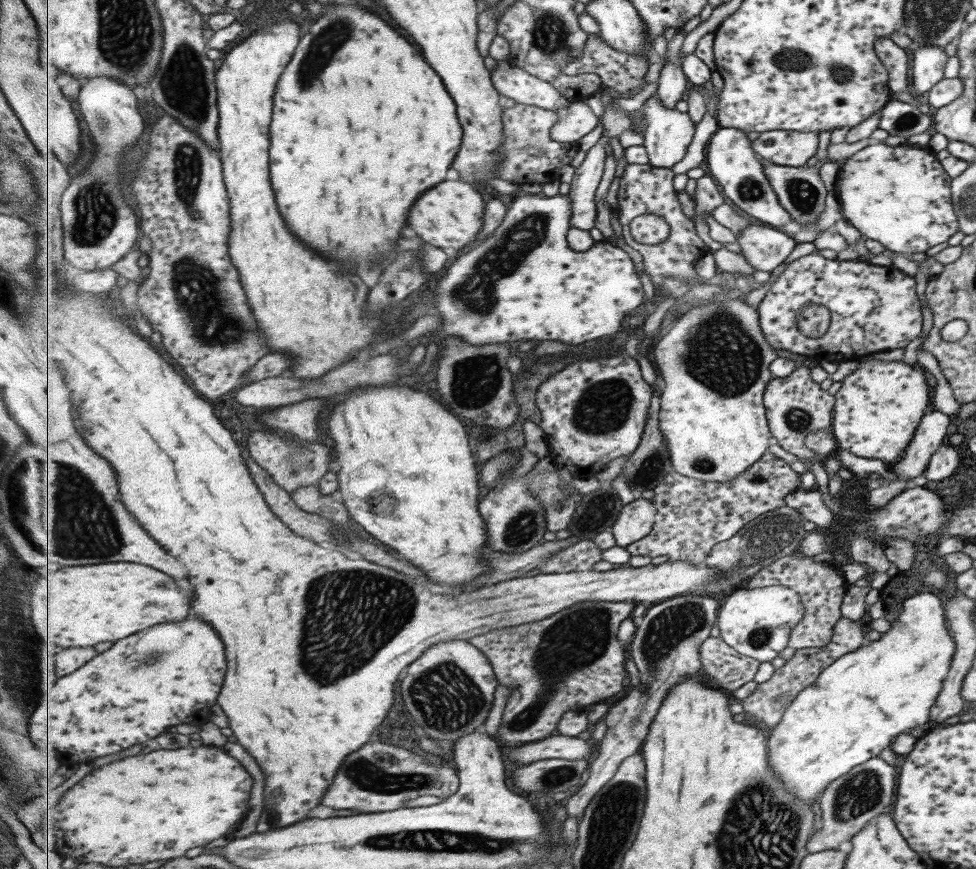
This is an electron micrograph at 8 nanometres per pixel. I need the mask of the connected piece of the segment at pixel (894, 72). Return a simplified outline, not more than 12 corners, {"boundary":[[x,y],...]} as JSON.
{"boundary":[[889,38],[874,51],[888,72],[890,92],[907,90],[907,54]]}

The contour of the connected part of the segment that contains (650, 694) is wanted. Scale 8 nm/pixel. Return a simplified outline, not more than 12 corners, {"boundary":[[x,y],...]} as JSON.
{"boundary":[[704,593],[652,604],[630,655],[640,684],[606,714],[588,780],[583,822],[624,760],[641,753],[664,698],[702,672],[720,606]]}

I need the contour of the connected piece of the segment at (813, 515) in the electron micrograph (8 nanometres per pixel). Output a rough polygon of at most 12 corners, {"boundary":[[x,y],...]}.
{"boundary":[[817,488],[785,496],[786,507],[804,514],[819,529],[829,530],[833,513]]}

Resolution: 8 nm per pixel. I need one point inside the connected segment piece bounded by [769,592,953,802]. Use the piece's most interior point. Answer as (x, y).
(860, 702)

